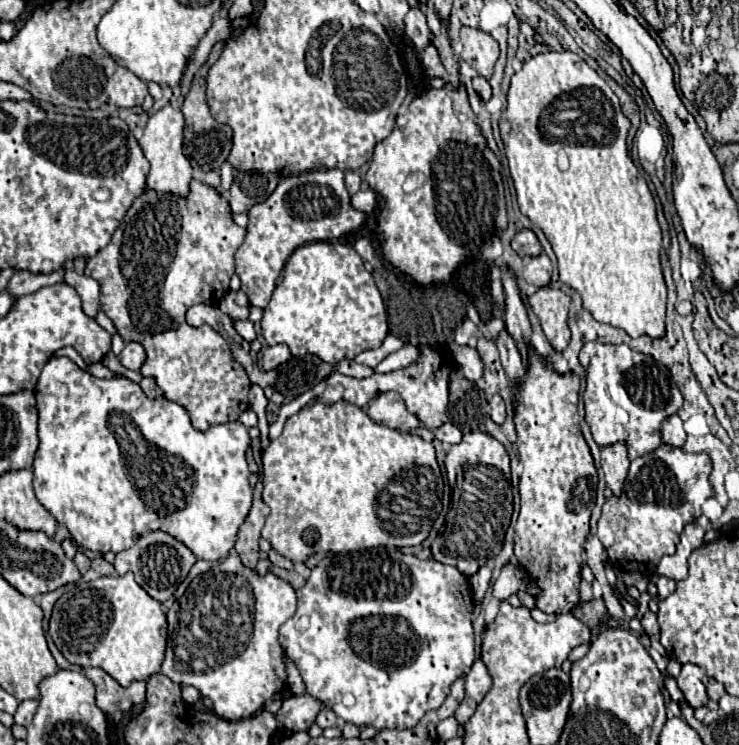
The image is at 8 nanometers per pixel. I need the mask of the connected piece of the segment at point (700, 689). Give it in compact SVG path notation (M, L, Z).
M684 664L678 680L678 686L686 698L686 702L692 708L700 708L708 704L708 694L706 694L706 686L702 684L706 678L706 670L696 666L696 664Z

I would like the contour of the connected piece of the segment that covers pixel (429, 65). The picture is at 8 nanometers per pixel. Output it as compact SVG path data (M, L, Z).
M428 44L428 46L422 50L422 54L420 54L420 64L422 64L422 68L424 68L424 72L426 72L428 76L440 76L440 78L446 76L446 70L444 70L444 66L442 66L442 62L440 62L438 50L436 50L432 44Z

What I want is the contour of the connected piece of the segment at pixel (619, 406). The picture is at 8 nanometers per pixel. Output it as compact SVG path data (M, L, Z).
M586 342L580 350L580 364L586 368L586 390L584 390L584 408L586 408L586 422L590 426L594 442L602 448L608 444L624 442L628 446L628 458L634 460L656 450L662 444L660 438L660 424L670 414L676 414L682 406L682 394L666 366L656 362L652 356L636 352L626 344L600 344L600 342Z

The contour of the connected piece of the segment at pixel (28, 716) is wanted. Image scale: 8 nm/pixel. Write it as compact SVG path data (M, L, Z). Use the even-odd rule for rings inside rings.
M22 700L18 710L14 712L14 722L28 726L36 714L36 708L38 708L38 700Z

